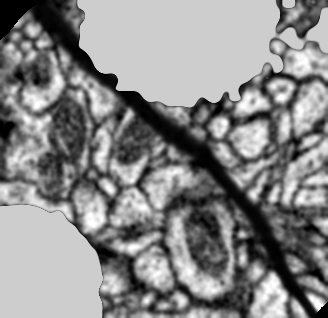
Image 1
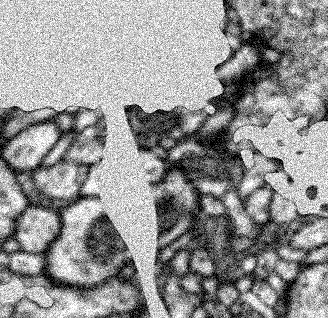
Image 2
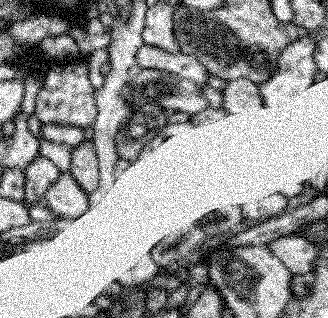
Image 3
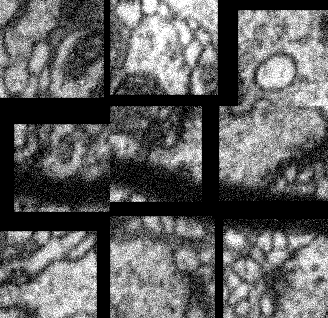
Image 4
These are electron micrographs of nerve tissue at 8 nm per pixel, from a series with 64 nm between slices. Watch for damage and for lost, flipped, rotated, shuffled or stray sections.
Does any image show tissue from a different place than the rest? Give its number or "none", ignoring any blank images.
none

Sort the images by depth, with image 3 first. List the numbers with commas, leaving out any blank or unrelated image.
3, 1, 2, 4

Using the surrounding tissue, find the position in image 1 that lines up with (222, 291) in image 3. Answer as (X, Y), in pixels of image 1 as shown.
(229, 253)

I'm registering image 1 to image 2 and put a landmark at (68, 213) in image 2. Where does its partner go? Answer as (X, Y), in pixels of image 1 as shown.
(165, 232)

